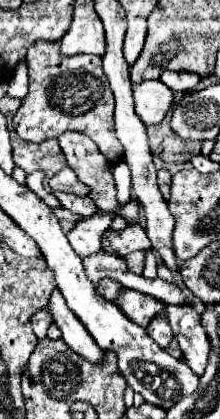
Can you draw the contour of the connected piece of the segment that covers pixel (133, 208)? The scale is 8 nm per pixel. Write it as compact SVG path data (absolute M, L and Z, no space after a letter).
M64 133L58 137L60 141L60 147L66 155L66 161L68 161L68 167L78 175L78 179L82 183L86 183L90 187L90 193L88 197L96 203L98 209L102 211L114 211L116 215L122 215L130 225L132 223L138 223L138 213L140 213L140 205L138 201L130 199L126 205L120 205L118 199L116 199L116 183L114 183L114 177L108 169L108 159L104 159L104 155L100 155L100 149L96 147L96 143L92 139L88 139L86 135L80 135L80 133Z

